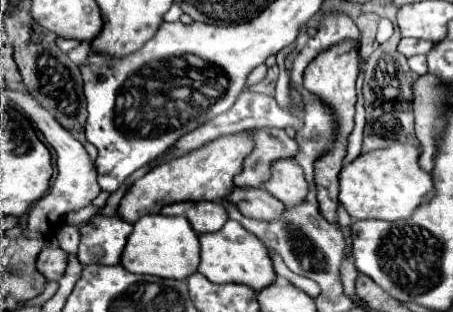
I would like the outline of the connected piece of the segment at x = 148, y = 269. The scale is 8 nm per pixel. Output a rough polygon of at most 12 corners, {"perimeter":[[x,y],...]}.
{"perimeter":[[142,216],[122,266],[184,280],[200,242],[184,216]]}

